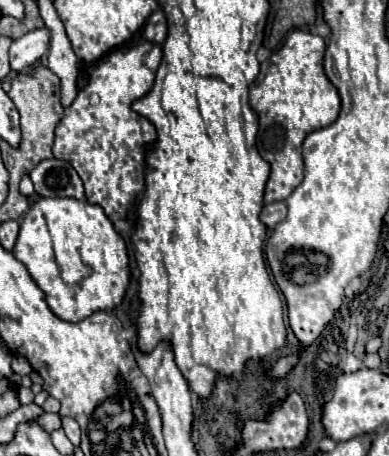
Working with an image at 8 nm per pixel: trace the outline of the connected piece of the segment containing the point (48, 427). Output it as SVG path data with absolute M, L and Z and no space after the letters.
M42 413L40 417L36 417L36 419L32 419L34 423L38 423L44 431L48 431L48 433L52 433L52 431L56 431L56 429L60 429L62 427L62 419L60 419L60 415L58 413Z

